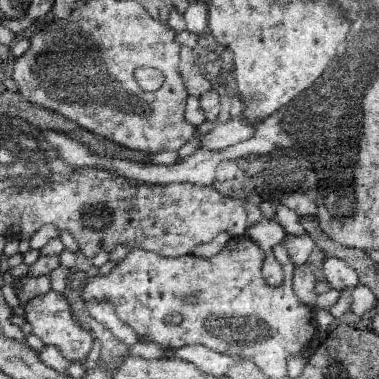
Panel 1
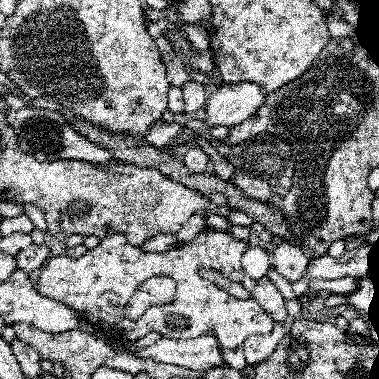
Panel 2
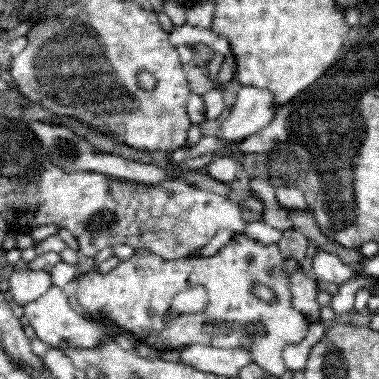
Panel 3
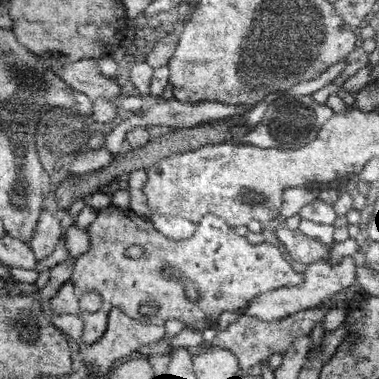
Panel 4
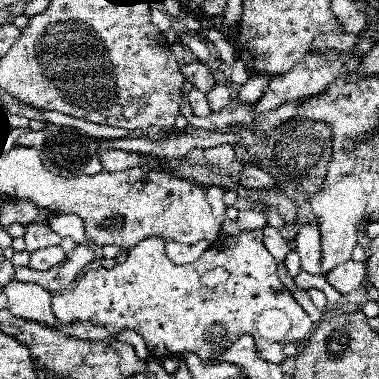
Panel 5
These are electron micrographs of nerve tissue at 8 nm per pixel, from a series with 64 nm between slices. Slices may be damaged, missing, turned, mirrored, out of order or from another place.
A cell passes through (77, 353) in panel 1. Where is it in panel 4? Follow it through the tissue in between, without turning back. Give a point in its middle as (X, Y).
(322, 279)

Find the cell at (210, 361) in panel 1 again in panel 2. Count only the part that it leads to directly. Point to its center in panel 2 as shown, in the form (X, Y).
(202, 355)

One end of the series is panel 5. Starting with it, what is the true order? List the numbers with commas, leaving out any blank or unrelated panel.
5, 4, 2, 3, 1

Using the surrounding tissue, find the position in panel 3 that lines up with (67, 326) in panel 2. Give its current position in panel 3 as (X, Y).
(102, 340)

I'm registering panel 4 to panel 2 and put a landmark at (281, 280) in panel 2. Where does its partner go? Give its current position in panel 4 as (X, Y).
(48, 260)

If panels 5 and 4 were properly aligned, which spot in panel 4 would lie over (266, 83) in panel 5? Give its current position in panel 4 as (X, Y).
(91, 60)

